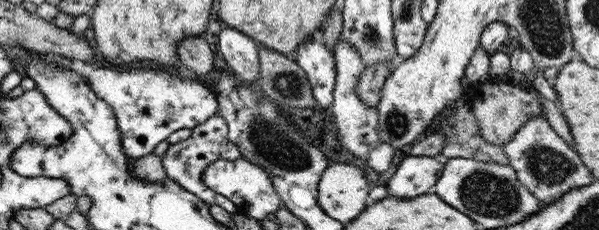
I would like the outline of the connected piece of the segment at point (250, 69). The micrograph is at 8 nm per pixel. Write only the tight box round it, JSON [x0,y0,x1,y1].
[218,28,259,81]

